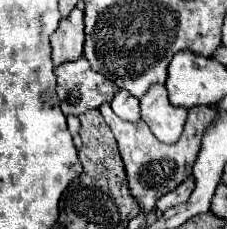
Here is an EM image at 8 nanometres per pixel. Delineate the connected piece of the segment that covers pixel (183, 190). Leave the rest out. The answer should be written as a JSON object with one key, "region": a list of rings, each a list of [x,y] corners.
{"region":[[[189,176],[189,178],[185,178],[173,192],[167,192],[167,194],[157,202],[157,208],[159,208],[161,212],[165,212],[165,210],[171,208],[171,206],[179,206],[179,204],[183,204],[183,202],[189,200],[191,192],[193,192],[193,178]]]}

